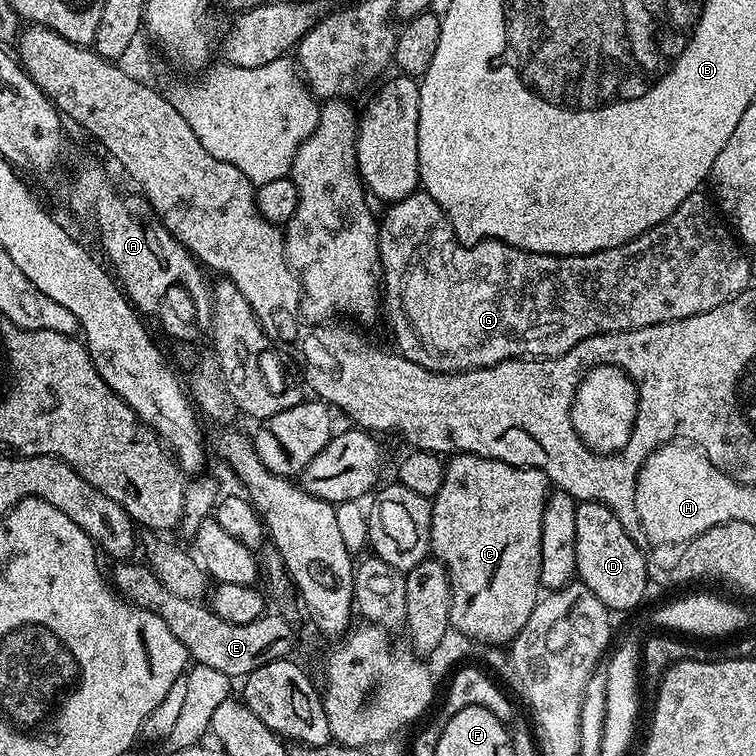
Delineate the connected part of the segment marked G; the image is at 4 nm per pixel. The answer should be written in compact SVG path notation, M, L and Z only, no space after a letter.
M417 190L414 194L410 194L406 198L402 198L396 203L389 203L384 208L384 220L379 221L380 233L378 234L378 250L380 251L380 271L382 273L382 312L386 317L388 315L388 328L392 332L396 332L400 328L400 324L404 327L404 345L398 348L399 355L405 356L410 362L414 362L418 366L425 368L427 372L467 372L470 368L489 368L503 360L518 360L521 358L555 358L563 356L565 352L574 347L578 342L582 342L591 336L603 336L606 332L629 332L635 328L642 326L654 326L655 324L665 324L666 322L674 322L682 318L690 318L694 314L702 314L706 310L714 310L714 306L722 306L729 302L735 301L736 296L740 296L748 288L748 283L752 280L752 268L748 265L748 260L744 257L745 249L734 239L733 233L726 227L725 221L718 215L717 209L714 207L713 201L707 195L703 196L703 191L697 190L691 196L686 198L686 202L682 202L682 206L678 206L678 210L674 210L674 214L670 214L670 218L666 218L662 222L658 222L658 226L654 226L650 230L643 232L638 238L634 238L630 242L626 242L617 248L610 250L602 250L594 254L586 254L585 256L551 256L550 254L538 254L537 252L527 252L521 248L515 248L509 244L503 244L500 240L483 240L480 244L465 246L459 243L452 229L452 223L448 221L448 216L438 206L438 202L434 202L434 198L430 198L428 193L423 190Z

